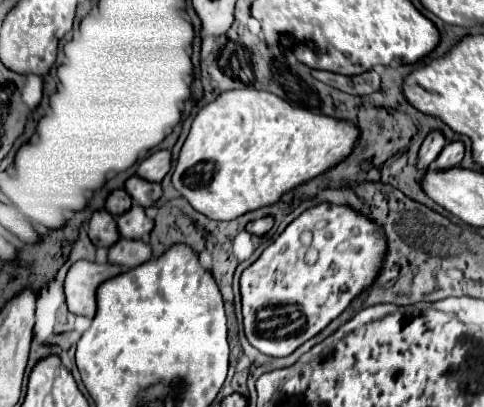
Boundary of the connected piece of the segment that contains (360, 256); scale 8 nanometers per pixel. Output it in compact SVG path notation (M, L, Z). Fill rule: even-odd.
M323 203L305 211L241 275L247 341L271 357L291 355L339 317L353 297L375 281L385 251L383 243L385 239L379 227L351 207ZM303 233L311 233L309 245L299 239ZM309 247L319 251L315 265L305 263ZM283 305L299 305L303 315L281 315Z

